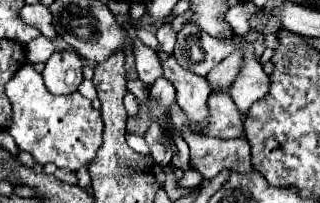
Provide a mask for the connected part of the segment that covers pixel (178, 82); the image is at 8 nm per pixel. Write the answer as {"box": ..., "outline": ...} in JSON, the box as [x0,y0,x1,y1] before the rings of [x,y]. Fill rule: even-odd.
{"box":[161,54,211,126],"outline":[[[171,54],[167,60],[161,62],[163,76],[175,86],[177,90],[177,104],[183,108],[183,112],[189,116],[189,120],[205,126],[205,118],[209,114],[207,110],[207,98],[211,94],[211,86],[207,78],[197,76],[175,60]]]}

